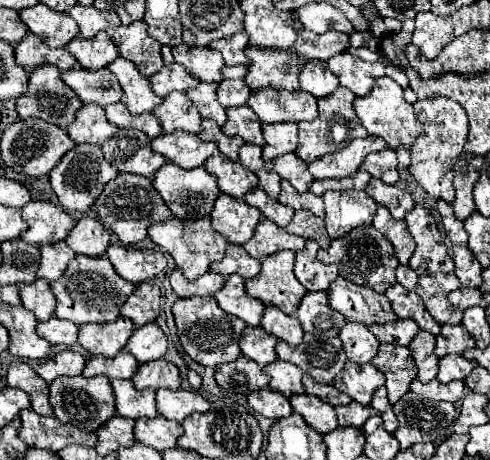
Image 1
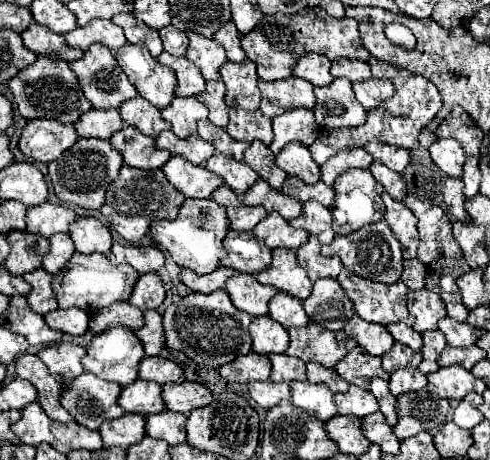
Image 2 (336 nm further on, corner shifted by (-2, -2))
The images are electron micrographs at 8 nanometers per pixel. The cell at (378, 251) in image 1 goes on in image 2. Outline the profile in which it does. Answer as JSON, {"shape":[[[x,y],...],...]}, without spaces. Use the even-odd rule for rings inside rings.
{"shape":[[[379,220],[375,224],[363,226],[359,232],[353,232],[351,236],[335,236],[335,240],[329,246],[321,248],[321,254],[331,258],[339,256],[343,266],[351,270],[357,276],[363,276],[367,280],[375,280],[381,284],[393,284],[399,280],[403,270],[403,258],[401,258],[401,246],[397,238],[391,234],[385,220]]]}

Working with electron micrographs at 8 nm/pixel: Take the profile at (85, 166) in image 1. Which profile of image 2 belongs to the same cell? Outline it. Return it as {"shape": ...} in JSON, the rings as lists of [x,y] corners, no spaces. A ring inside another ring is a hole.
{"shape":[[[79,138],[67,152],[63,152],[57,160],[49,164],[49,178],[53,182],[59,200],[71,206],[95,210],[101,208],[101,204],[105,202],[105,192],[111,186],[111,182],[119,176],[121,166],[123,166],[123,156],[111,148],[109,140]]]}

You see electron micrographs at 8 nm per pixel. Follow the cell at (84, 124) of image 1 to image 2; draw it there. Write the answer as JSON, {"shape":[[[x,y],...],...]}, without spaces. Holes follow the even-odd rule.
{"shape":[[[91,108],[73,126],[81,138],[109,140],[125,124],[123,124],[117,110],[95,110],[95,108]]]}

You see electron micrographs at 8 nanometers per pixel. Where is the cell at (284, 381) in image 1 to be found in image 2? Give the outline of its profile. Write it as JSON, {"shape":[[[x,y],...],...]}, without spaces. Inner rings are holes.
{"shape":[[[271,354],[271,382],[305,380],[305,362],[287,354]]]}

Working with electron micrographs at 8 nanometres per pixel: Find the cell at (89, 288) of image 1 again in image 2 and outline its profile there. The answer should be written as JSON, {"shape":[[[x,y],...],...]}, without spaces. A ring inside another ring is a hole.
{"shape":[[[79,254],[53,276],[53,292],[59,308],[79,308],[93,314],[101,308],[109,308],[115,302],[129,300],[129,294],[137,282],[139,274],[131,266],[113,266],[105,254]]]}

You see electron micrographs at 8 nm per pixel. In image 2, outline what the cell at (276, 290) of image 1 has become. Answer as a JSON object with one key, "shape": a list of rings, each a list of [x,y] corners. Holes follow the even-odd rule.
{"shape":[[[275,248],[271,266],[259,272],[257,280],[261,284],[271,284],[279,292],[295,296],[301,302],[311,294],[311,286],[313,286],[305,270],[297,264],[295,252],[289,248]]]}

